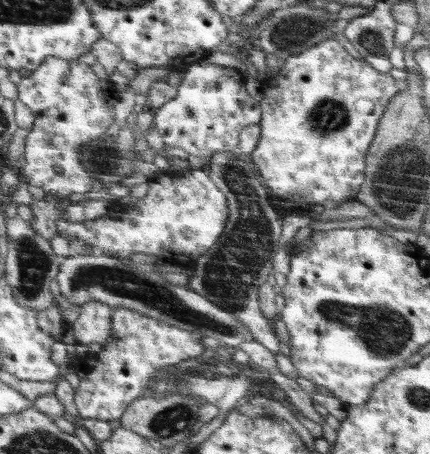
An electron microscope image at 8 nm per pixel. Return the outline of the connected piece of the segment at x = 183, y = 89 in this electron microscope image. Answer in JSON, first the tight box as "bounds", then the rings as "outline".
{"bounds":[154,61,261,157],"outline":[[[206,61],[191,64],[184,73],[182,81],[177,88],[177,95],[154,109],[154,128],[171,147],[180,147],[186,153],[195,157],[212,157],[218,151],[232,151],[240,143],[239,131],[243,131],[251,123],[259,123],[261,110],[259,103],[251,99],[245,91],[241,75],[235,68],[211,64]]]}

